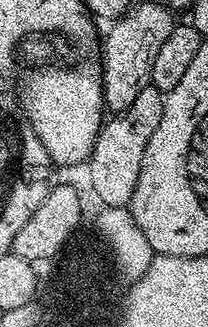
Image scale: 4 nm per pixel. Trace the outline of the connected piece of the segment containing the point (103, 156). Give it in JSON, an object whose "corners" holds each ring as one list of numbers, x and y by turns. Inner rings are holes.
{"corners":[[147,86,138,92,138,97,120,114,112,114,101,125,92,154,87,164,90,168,91,183,103,203,110,206,128,206,134,196,134,184,138,184,138,172,142,170,142,156,146,154,146,144,162,120,165,95,157,86]]}

